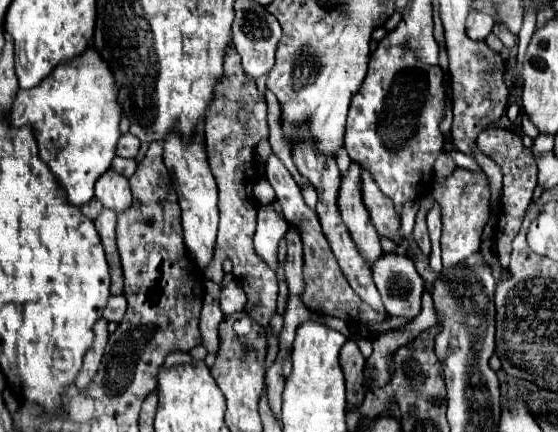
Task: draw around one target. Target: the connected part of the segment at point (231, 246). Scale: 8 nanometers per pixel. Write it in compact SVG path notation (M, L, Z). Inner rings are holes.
M230 48L228 56L224 58L224 76L222 76L220 84L216 86L214 102L210 104L210 108L206 112L204 132L206 132L208 164L216 178L216 184L218 184L218 208L220 208L218 240L214 246L212 264L208 266L205 277L215 283L222 282L225 275L222 264L224 264L224 260L232 260L232 264L234 264L232 274L242 284L242 288L248 296L244 312L250 314L252 318L256 318L256 322L260 322L268 330L268 344L270 344L268 360L266 360L266 368L268 368L274 362L276 352L278 352L278 338L272 334L272 330L268 326L270 316L276 312L278 282L276 282L276 274L256 256L254 244L252 244L252 236L256 230L256 212L258 212L254 196L252 196L252 186L256 184L256 170L254 170L254 160L256 160L254 154L256 152L254 152L254 148L262 138L268 138L266 100L256 90L256 84L252 82L252 78L248 78L244 74L240 56L234 48ZM242 104L246 106L248 120L250 120L246 130L236 120L236 114Z

